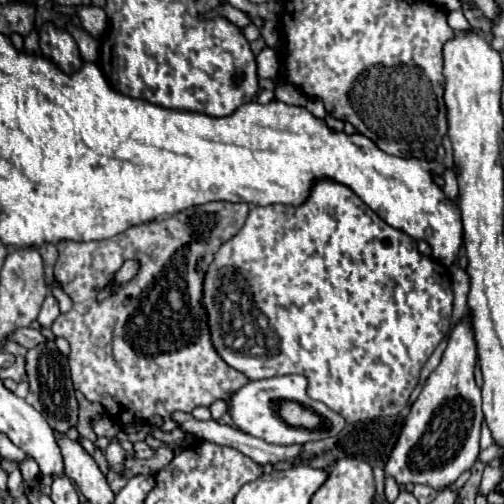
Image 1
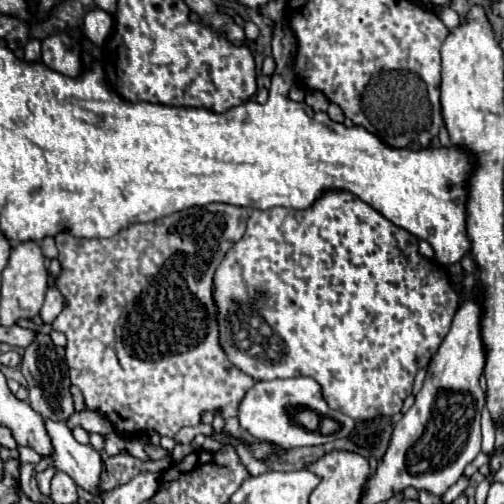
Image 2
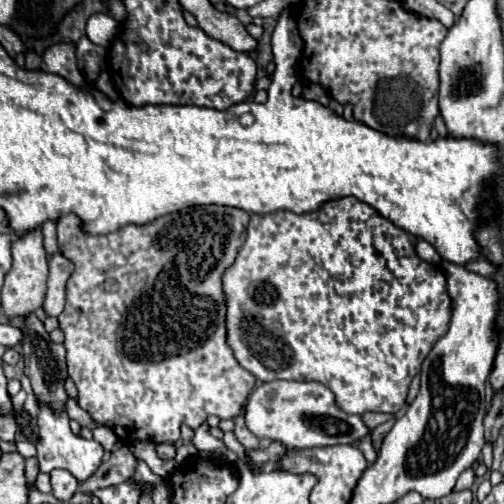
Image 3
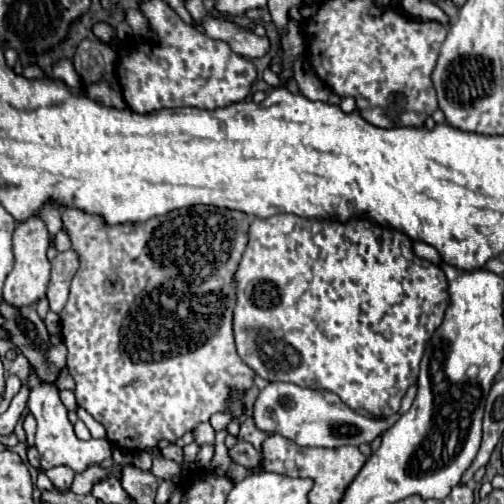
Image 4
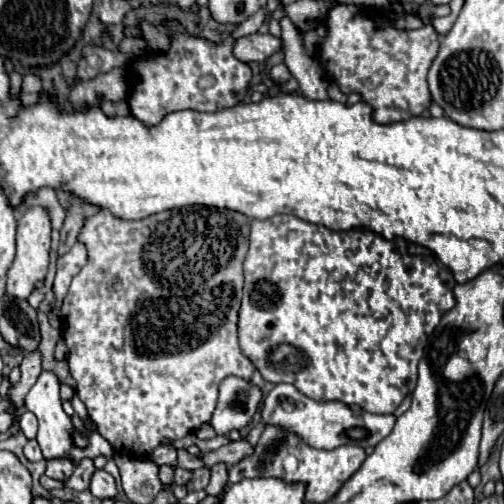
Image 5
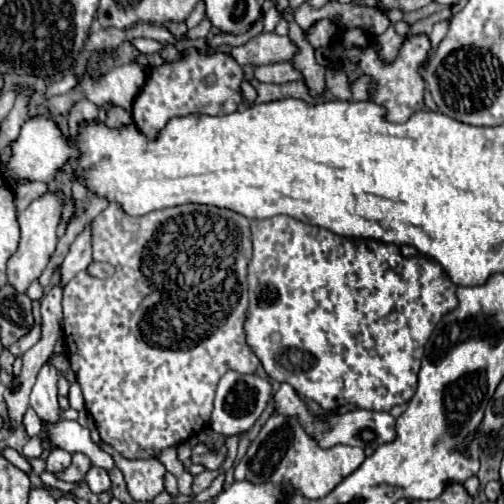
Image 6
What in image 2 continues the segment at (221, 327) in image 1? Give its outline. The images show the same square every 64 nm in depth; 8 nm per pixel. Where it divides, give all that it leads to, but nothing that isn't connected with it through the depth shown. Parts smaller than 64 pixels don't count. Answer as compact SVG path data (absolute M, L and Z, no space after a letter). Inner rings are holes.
M342 190L324 192L308 210L292 210L292 208L270 208L264 212L252 210L248 218L246 234L234 244L234 248L226 254L224 262L216 270L214 300L218 304L220 344L234 366L250 374L254 380L310 376L322 386L324 398L328 400L330 408L340 410L342 414L358 422L376 416L392 416L400 412L406 396L410 396L412 392L412 382L416 372L424 364L428 364L432 354L438 350L440 342L450 330L454 312L458 308L458 294L452 288L448 270L438 262L428 262L424 256L420 256L418 238L394 226L390 220L386 220L380 212L376 212L372 206L362 202L358 196Z

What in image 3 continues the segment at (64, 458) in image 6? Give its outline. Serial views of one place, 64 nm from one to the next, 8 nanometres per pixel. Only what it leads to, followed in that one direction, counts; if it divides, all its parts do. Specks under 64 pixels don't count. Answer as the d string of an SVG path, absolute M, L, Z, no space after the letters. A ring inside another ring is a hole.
M52 470L52 472L50 472L50 478L52 478L52 494L54 494L58 500L68 500L68 498L72 498L72 494L76 492L78 480L76 480L70 472Z

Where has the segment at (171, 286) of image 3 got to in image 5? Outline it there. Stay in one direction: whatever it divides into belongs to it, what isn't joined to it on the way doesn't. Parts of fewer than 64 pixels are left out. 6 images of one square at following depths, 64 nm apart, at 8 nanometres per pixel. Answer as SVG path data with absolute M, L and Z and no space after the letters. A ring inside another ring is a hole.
M184 206L184 208L164 210L144 220L120 220L118 216L112 216L112 212L100 210L98 214L86 220L78 240L84 242L88 248L88 264L74 276L68 294L62 300L60 322L62 322L64 342L68 346L70 374L76 380L76 392L86 404L88 414L96 424L100 436L104 436L104 440L108 440L116 452L132 458L146 458L152 454L156 446L162 444L162 440L174 442L184 438L190 432L196 432L202 424L210 420L216 408L218 384L222 378L230 374L252 378L256 366L252 364L252 360L248 360L248 356L244 356L244 352L240 352L240 342L238 342L238 312L244 296L242 264L248 252L248 238L250 238L250 220L244 214L232 210L208 208L208 206Z

